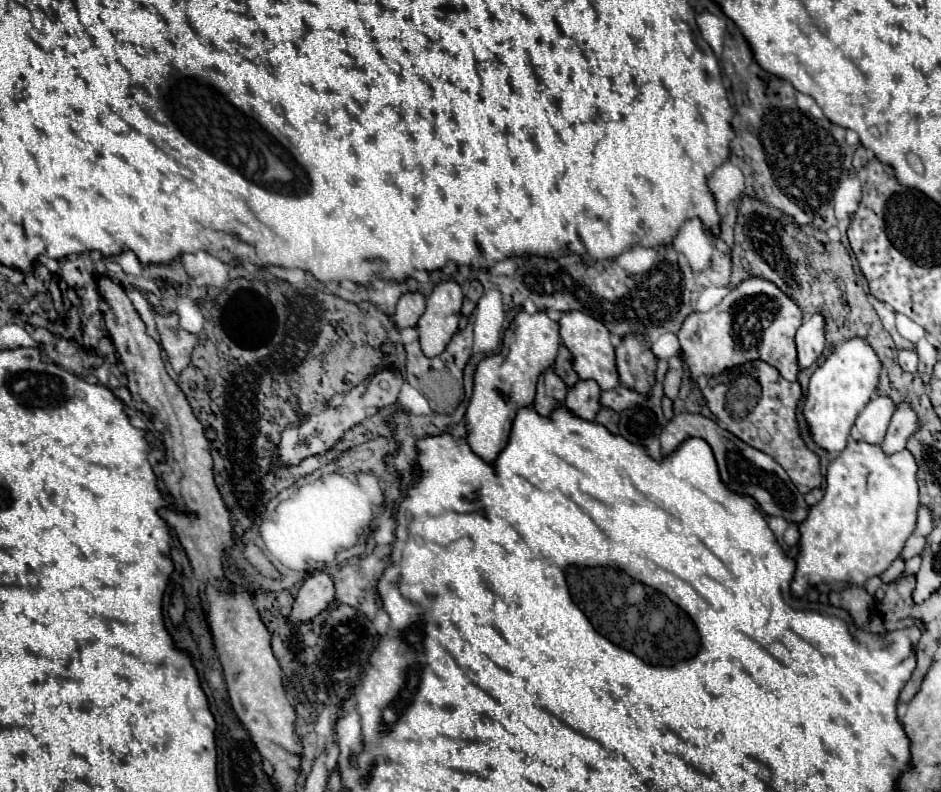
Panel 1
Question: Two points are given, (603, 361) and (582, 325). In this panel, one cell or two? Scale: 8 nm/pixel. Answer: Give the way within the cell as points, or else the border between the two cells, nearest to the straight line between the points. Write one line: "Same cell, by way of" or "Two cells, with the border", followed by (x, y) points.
Same cell, by way of (594, 354)

